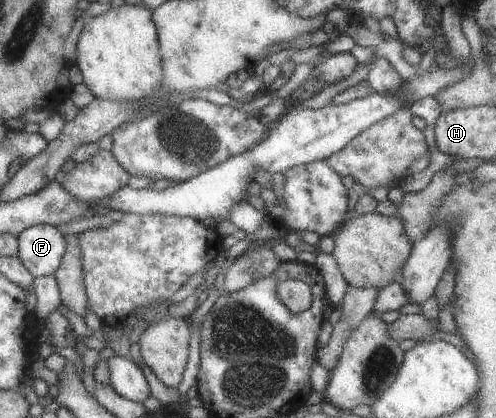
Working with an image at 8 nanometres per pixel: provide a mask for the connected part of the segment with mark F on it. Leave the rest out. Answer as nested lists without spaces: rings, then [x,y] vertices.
[[[34,224],[17,236],[16,257],[34,279],[56,271],[65,250],[63,235],[56,226]]]

